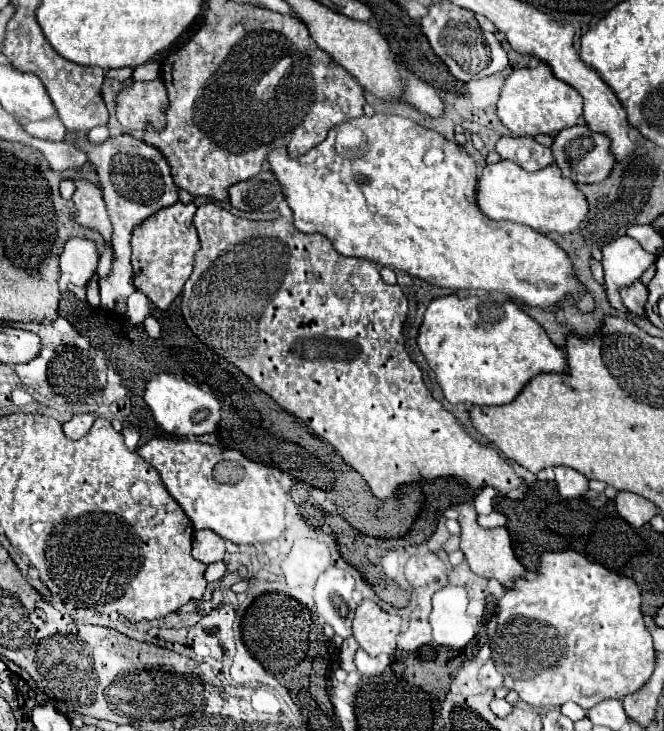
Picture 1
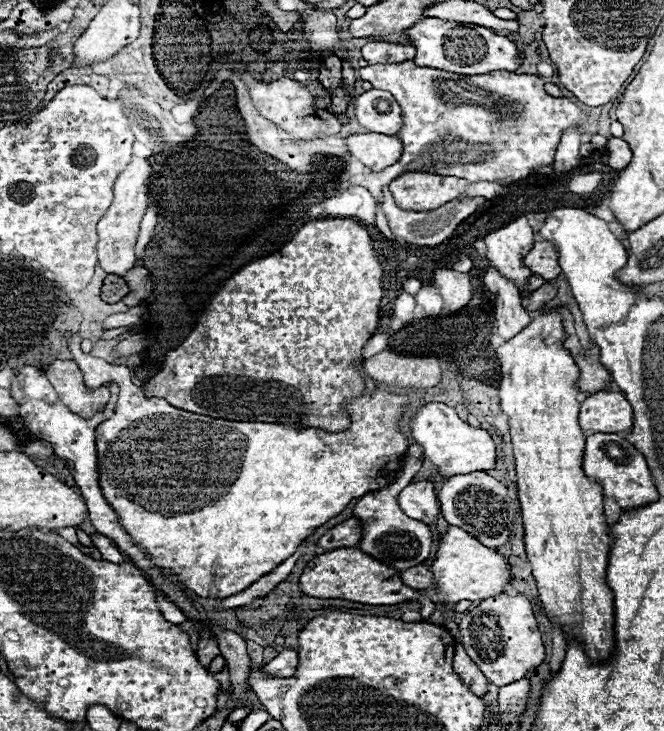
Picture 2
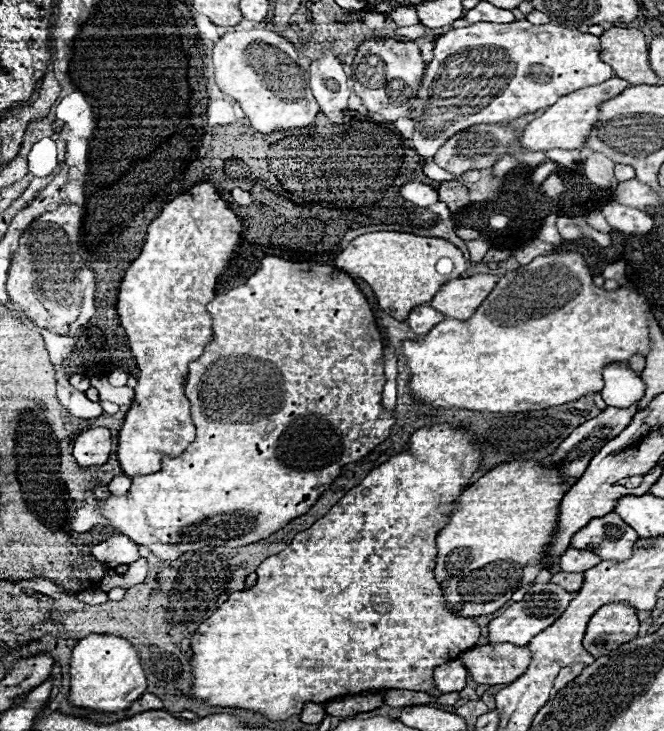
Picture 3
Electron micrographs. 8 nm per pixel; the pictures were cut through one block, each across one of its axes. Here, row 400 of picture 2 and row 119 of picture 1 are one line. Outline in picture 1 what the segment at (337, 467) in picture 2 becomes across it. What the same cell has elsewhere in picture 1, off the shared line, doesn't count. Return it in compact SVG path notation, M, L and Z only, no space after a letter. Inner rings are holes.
M162 80L132 82L116 96L116 118L124 128L144 130L152 126L162 130L166 126L168 94ZM374 114L374 116L360 116L354 118L350 124L358 126L358 130L362 132L362 138L358 138L358 144L354 140L354 144L344 144L344 152L338 153L336 150L336 136L338 127L332 128L327 138L314 147L308 153L292 159L288 156L288 150L272 150L270 154L270 172L274 174L274 178L282 184L282 194L284 200L288 202L288 206L292 208L294 214L294 226L304 232L304 234L312 234L312 232L320 232L322 236L326 236L334 248L342 254L342 256L356 256L356 258L366 258L376 262L378 266L392 266L394 270L402 270L408 272L414 278L422 278L428 280L436 286L444 286L444 288L462 288L462 290L496 290L496 292L504 292L510 296L518 296L524 302L528 302L530 306L538 306L538 308L552 308L564 294L578 294L584 292L582 284L574 284L574 280L570 280L570 260L566 260L566 254L544 234L526 228L522 224L514 224L514 222L498 222L498 220L490 220L486 216L482 216L482 212L478 212L478 208L474 208L474 180L476 180L476 166L474 160L454 142L448 142L442 134L434 132L434 130L426 130L420 124L402 118L402 116L394 116L394 114Z

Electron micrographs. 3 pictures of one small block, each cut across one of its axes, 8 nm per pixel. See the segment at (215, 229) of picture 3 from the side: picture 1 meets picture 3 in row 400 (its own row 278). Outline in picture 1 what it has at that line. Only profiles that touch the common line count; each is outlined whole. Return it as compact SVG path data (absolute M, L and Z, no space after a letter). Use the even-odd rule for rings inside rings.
M178 202L170 208L164 208L162 212L156 212L154 216L150 216L150 220L146 220L146 224L134 228L132 232L134 286L142 294L146 294L158 310L168 310L168 306L182 292L186 280L192 274L194 254L200 248L200 240L192 222L194 212L196 204ZM158 282L162 282L162 290L154 286Z

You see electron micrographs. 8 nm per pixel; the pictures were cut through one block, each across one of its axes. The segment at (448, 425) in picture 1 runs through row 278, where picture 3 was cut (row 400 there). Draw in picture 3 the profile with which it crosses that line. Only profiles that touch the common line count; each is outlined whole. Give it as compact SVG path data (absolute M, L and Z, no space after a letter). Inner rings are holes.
M266 256L260 262L258 272L250 276L246 284L240 284L228 290L226 294L218 294L210 304L206 304L206 310L212 316L214 338L204 348L202 356L190 364L190 372L186 378L186 396L192 404L190 412L192 412L192 420L196 426L196 440L186 448L182 456L178 458L166 456L162 460L160 472L154 472L148 476L132 476L132 486L126 496L122 498L110 496L104 504L98 502L100 512L104 514L110 526L130 536L136 544L148 546L150 552L154 552L162 560L174 560L182 556L184 552L196 552L208 544L226 546L226 548L254 544L258 540L268 538L276 530L282 530L290 520L306 514L316 504L322 492L342 472L342 466L360 460L372 448L382 444L396 424L396 410L386 410L382 406L382 388L386 382L384 368L382 368L382 336L380 336L374 312L366 296L360 292L360 288L354 284L354 280L346 272L332 265L293 262L276 258L276 256Z

